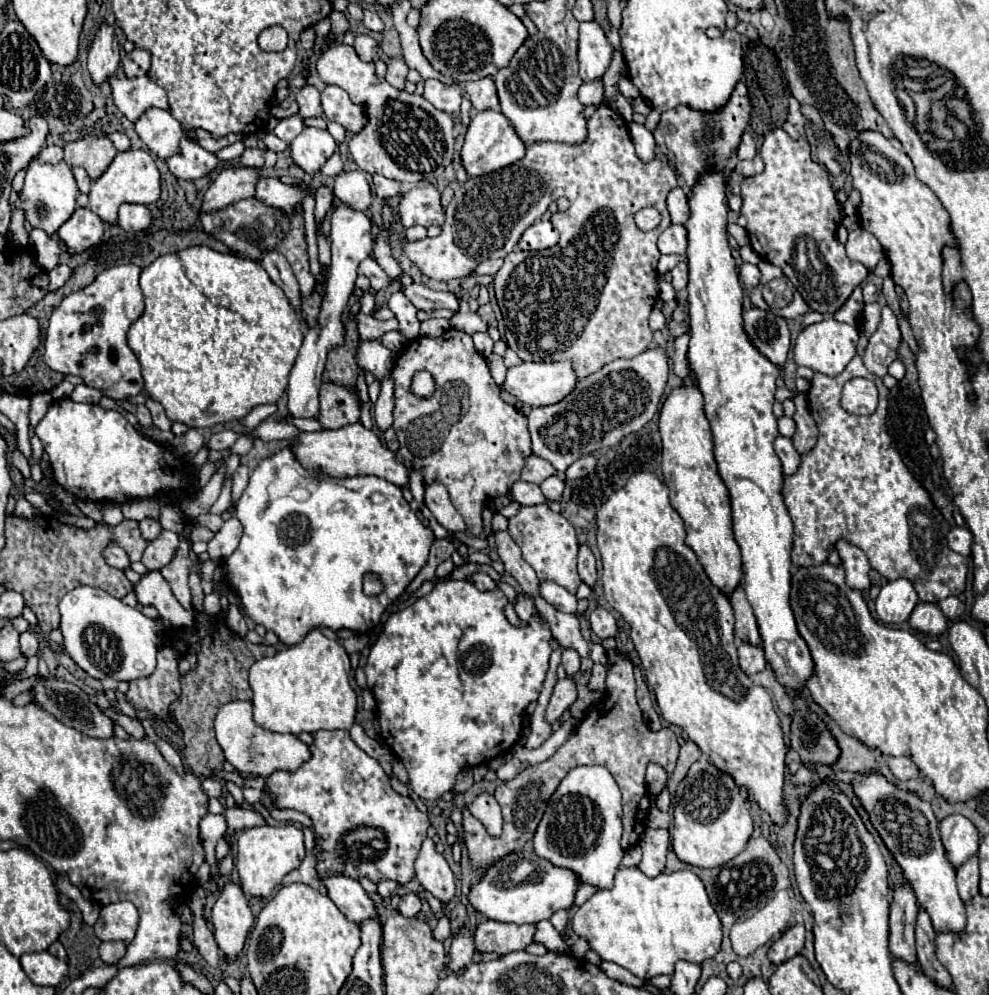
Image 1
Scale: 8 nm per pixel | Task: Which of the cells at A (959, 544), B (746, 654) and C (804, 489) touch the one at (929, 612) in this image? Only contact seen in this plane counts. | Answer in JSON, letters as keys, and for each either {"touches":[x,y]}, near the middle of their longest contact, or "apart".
{"A":"apart","B":"apart","C":{"touches":[928,602]}}

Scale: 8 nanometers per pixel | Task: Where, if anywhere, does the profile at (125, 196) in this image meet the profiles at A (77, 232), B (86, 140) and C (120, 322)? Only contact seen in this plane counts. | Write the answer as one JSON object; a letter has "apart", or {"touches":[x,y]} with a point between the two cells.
{"A":{"touches":[96,214]},"B":{"touches":[106,168]},"C":"apart"}

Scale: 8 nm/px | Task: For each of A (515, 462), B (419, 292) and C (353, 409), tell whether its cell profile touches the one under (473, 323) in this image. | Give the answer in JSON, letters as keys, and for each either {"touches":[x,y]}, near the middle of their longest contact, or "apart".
{"A":{"touches":[461,330]},"B":{"touches":[459,306]},"C":"apart"}

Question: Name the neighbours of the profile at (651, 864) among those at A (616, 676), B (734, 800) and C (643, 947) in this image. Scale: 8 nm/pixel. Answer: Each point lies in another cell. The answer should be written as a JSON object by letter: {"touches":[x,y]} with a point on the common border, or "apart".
{"A":{"touches":[641,835]},"B":{"touches":[670,836]},"C":{"touches":[647,875]}}

